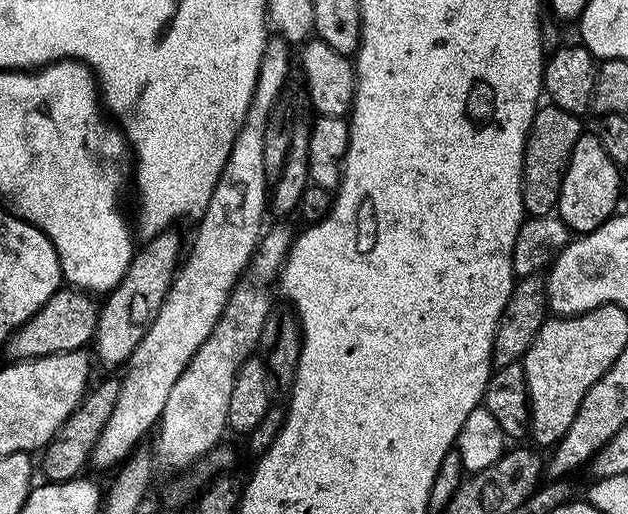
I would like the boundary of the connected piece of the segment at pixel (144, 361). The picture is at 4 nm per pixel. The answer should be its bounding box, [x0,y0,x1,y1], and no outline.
[92,39,290,470]

